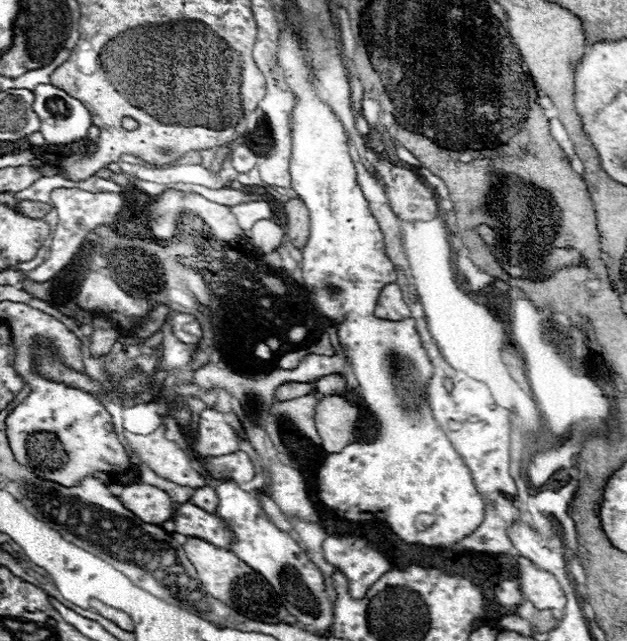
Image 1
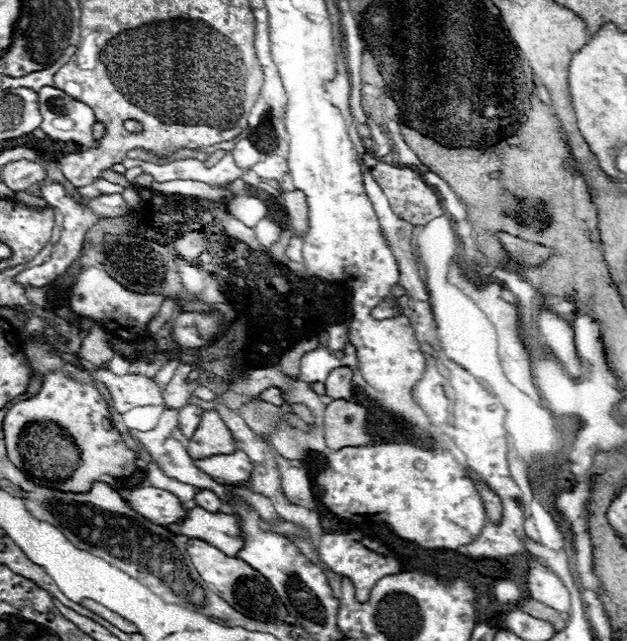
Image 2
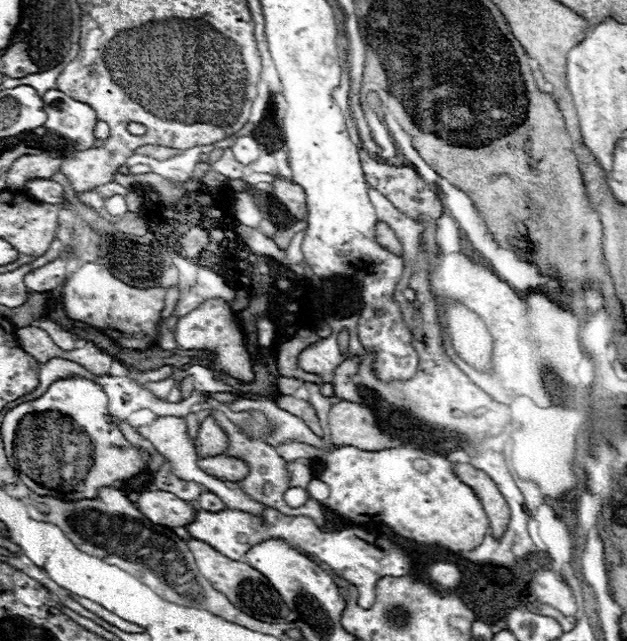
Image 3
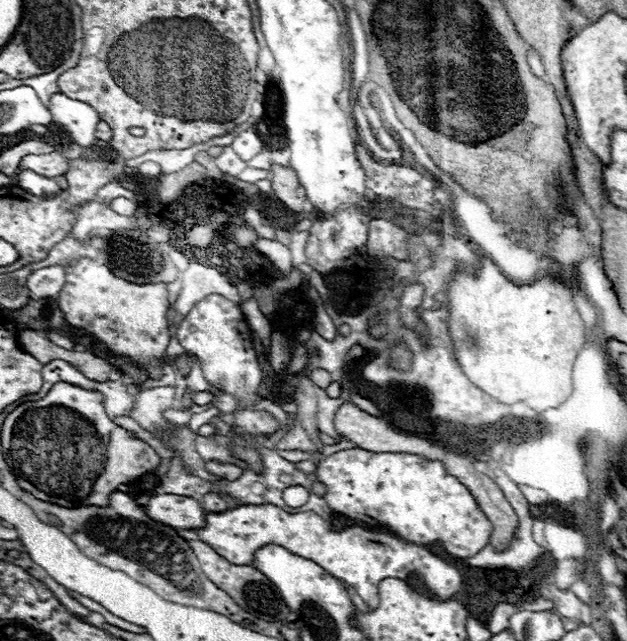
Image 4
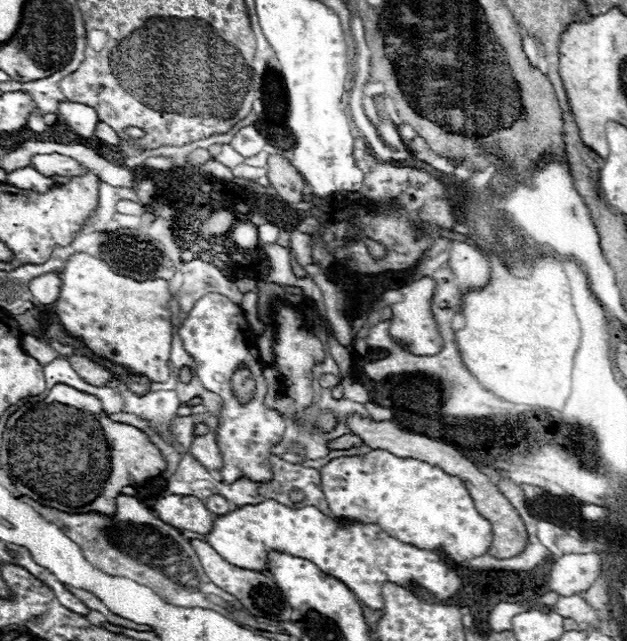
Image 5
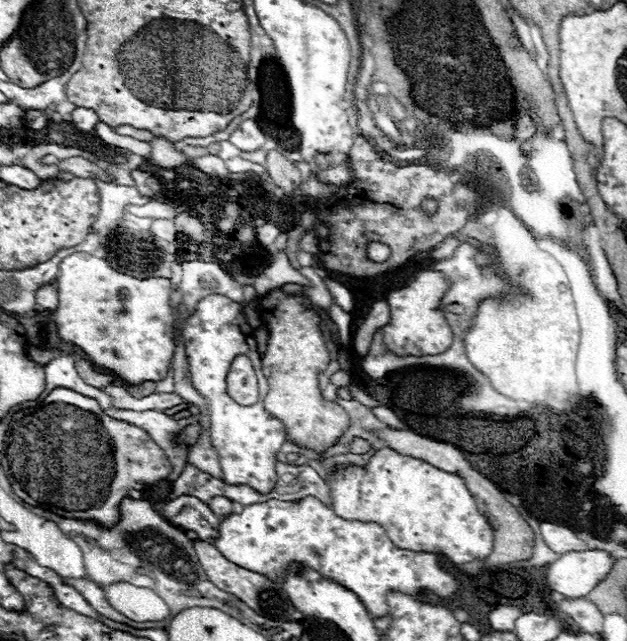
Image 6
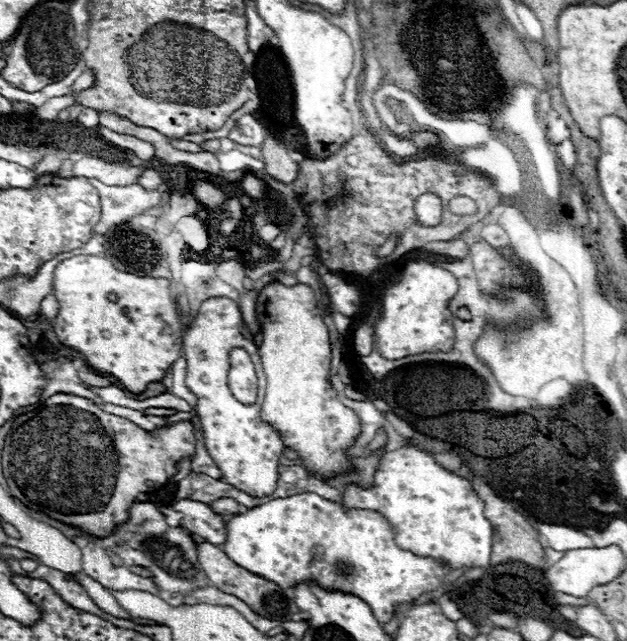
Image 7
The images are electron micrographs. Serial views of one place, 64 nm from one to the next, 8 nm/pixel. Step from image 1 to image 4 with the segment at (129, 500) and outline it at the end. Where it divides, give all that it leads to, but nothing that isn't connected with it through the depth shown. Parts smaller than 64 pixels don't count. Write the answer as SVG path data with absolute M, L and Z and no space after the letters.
M154 494L140 500L144 512L160 524L170 528L198 528L204 526L204 510L198 500L176 494Z

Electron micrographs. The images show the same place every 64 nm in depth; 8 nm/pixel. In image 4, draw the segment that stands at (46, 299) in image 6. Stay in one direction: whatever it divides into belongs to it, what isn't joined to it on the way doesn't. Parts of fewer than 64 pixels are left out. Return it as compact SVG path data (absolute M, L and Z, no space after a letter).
M54 264L32 272L26 278L26 286L36 298L54 298L64 286L64 276L66 276L66 268L60 264Z

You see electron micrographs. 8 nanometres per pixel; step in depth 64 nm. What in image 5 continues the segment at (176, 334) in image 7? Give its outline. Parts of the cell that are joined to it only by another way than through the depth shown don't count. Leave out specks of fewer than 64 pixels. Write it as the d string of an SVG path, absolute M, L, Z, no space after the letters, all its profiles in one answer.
M74 254L66 262L62 270L62 290L56 300L56 314L66 328L68 334L82 338L84 344L98 356L108 358L124 368L132 370L134 374L142 374L152 382L166 382L170 376L168 356L172 344L172 324L170 324L170 310L168 310L168 282L166 280L146 280L138 282L126 276L120 276L108 268L106 262L88 256L88 254Z

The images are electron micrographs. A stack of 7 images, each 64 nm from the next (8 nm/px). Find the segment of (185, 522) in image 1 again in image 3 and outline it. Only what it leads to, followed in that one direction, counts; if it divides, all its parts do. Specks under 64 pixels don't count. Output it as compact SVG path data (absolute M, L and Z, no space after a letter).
M268 508L262 518L242 512L242 510L222 510L222 512L196 510L194 522L190 522L186 526L186 530L192 538L208 542L214 550L220 550L220 554L224 554L232 560L240 560L240 562L244 562L244 554L254 544L258 544L266 538L282 538L290 546L302 548L304 554L316 556L336 576L354 584L358 588L358 594L360 594L358 604L362 608L368 608L374 604L374 586L380 578L404 576L410 572L410 566L412 566L412 558L386 538L370 536L368 532L360 532L356 528L342 530L342 532L322 532L314 526L314 522L310 518L304 518L304 516L290 518L290 516L280 514L274 508Z

